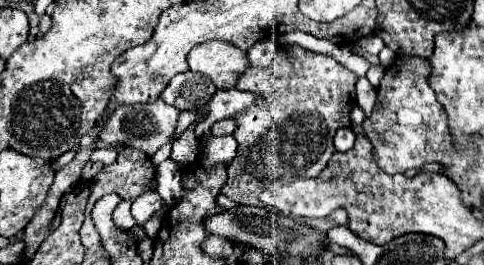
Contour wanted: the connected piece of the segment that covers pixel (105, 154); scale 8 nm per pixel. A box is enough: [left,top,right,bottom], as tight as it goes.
[92,149,116,165]

